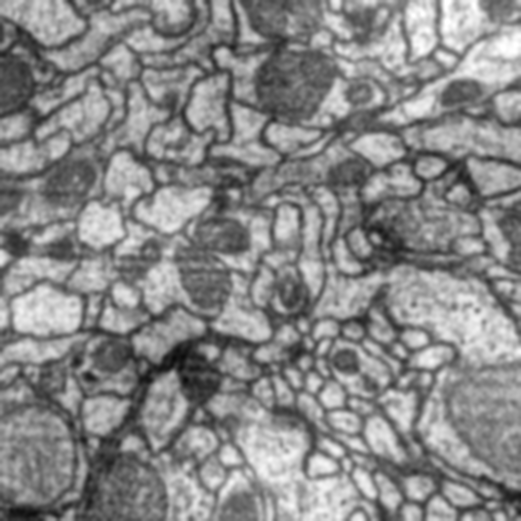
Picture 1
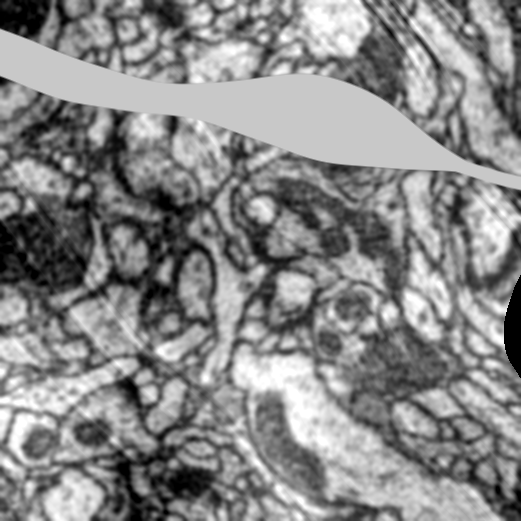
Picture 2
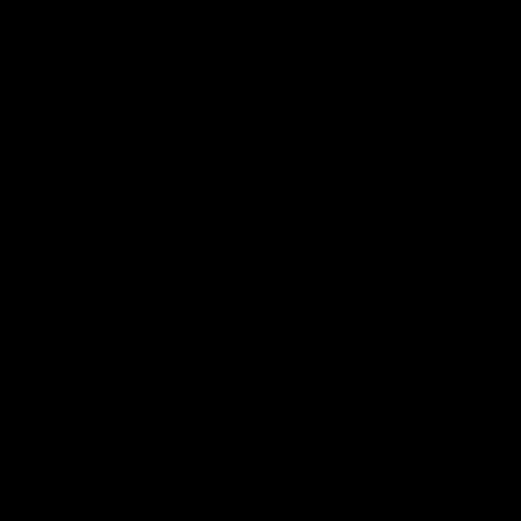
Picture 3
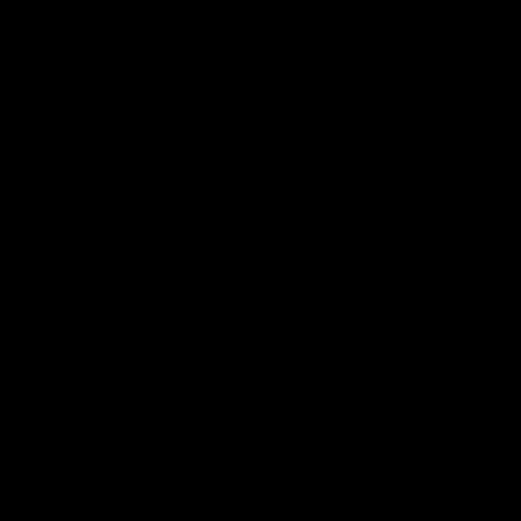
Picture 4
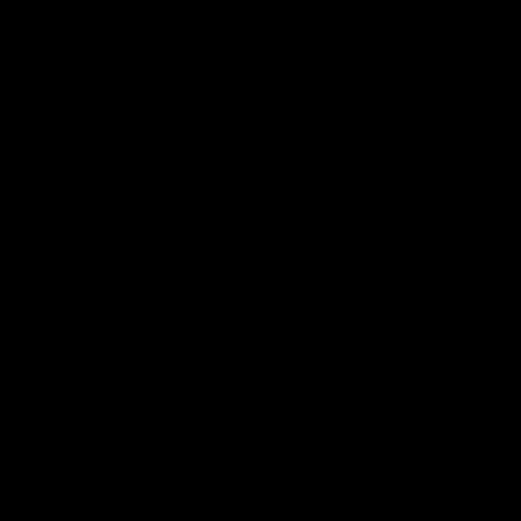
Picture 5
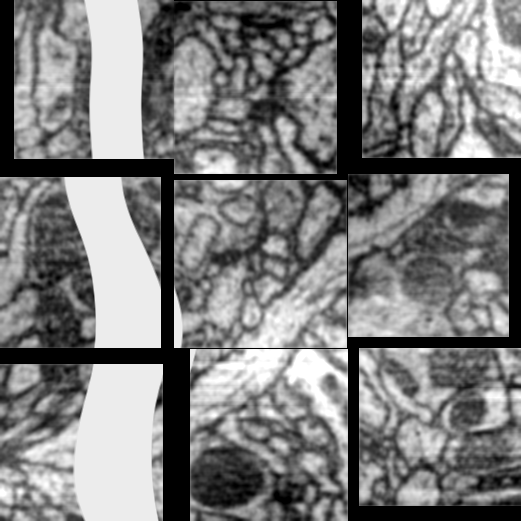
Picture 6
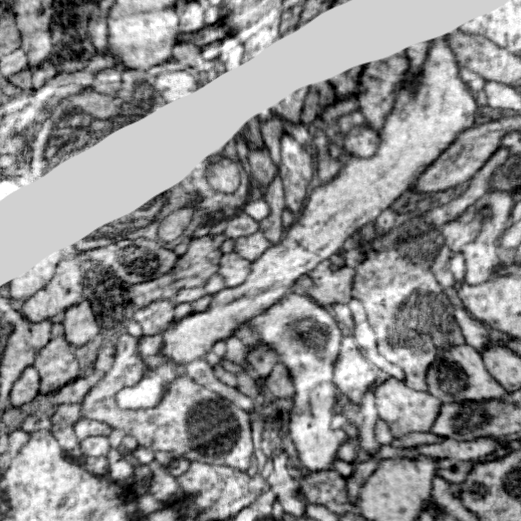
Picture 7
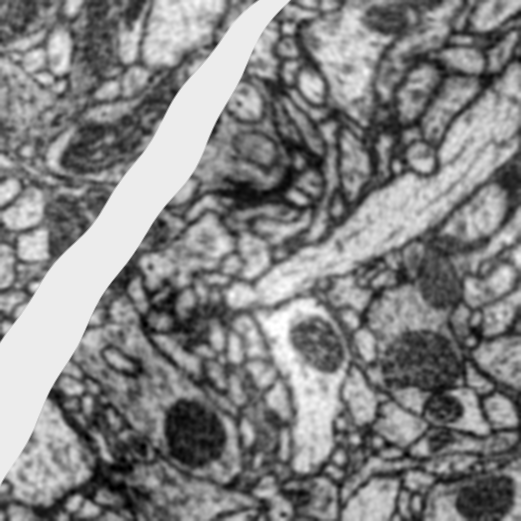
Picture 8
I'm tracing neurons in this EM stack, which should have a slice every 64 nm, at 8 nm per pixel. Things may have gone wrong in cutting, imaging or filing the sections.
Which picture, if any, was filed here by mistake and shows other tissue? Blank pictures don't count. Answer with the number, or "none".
1

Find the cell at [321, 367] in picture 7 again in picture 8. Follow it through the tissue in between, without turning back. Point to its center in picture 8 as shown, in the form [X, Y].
[312, 349]

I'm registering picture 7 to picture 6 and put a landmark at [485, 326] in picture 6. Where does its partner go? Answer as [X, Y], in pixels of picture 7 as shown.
[461, 281]

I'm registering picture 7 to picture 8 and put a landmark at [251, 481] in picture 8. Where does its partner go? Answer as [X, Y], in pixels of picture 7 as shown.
[264, 464]

